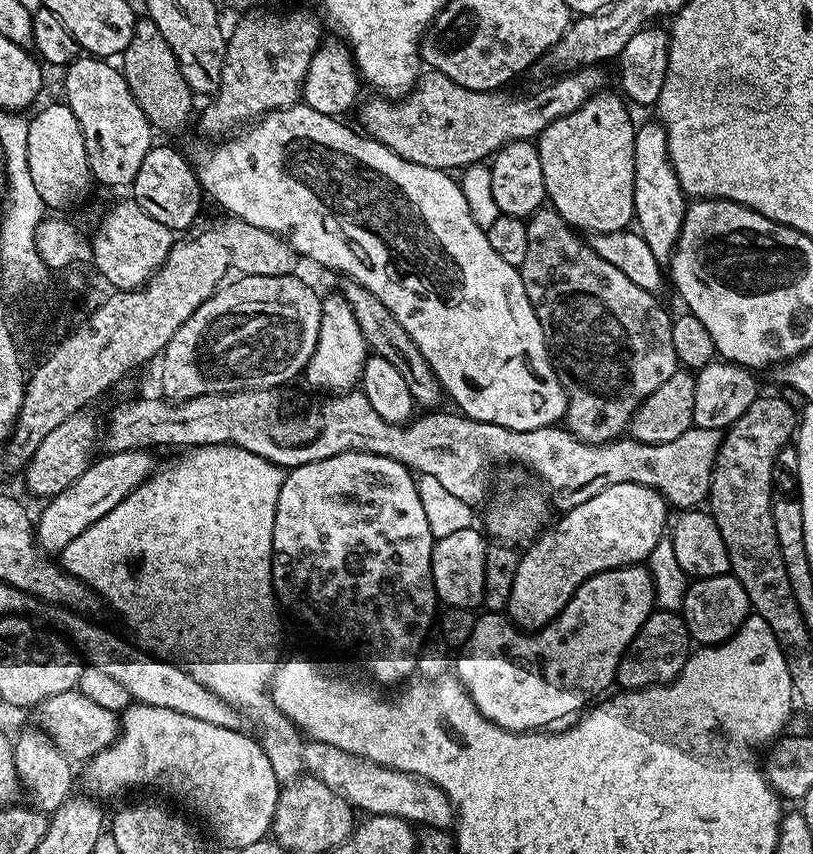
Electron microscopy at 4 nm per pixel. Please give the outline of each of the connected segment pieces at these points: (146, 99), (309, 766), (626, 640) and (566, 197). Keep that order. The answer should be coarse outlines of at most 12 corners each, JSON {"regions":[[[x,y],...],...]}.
{"regions":[[[137,19],[122,71],[153,129],[188,120],[194,93],[162,30]],[[305,743],[307,775],[368,816],[454,824],[450,798],[408,772]],[[643,563],[582,582],[544,628],[477,615],[455,679],[508,732],[616,684],[656,607]],[[594,93],[535,141],[547,203],[584,234],[636,214],[625,97]]]}

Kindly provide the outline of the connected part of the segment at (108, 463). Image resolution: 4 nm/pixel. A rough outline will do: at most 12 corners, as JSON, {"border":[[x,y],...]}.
{"border":[[151,451],[108,452],[34,524],[48,554],[110,514],[154,471]]}

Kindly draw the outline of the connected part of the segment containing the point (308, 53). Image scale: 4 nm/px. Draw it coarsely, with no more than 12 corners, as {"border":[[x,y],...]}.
{"border":[[256,11],[227,33],[200,128],[290,108],[322,43],[304,12]]}

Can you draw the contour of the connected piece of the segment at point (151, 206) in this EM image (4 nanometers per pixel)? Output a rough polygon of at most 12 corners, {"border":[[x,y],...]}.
{"border":[[154,146],[130,185],[154,222],[180,234],[200,212],[195,167]]}

